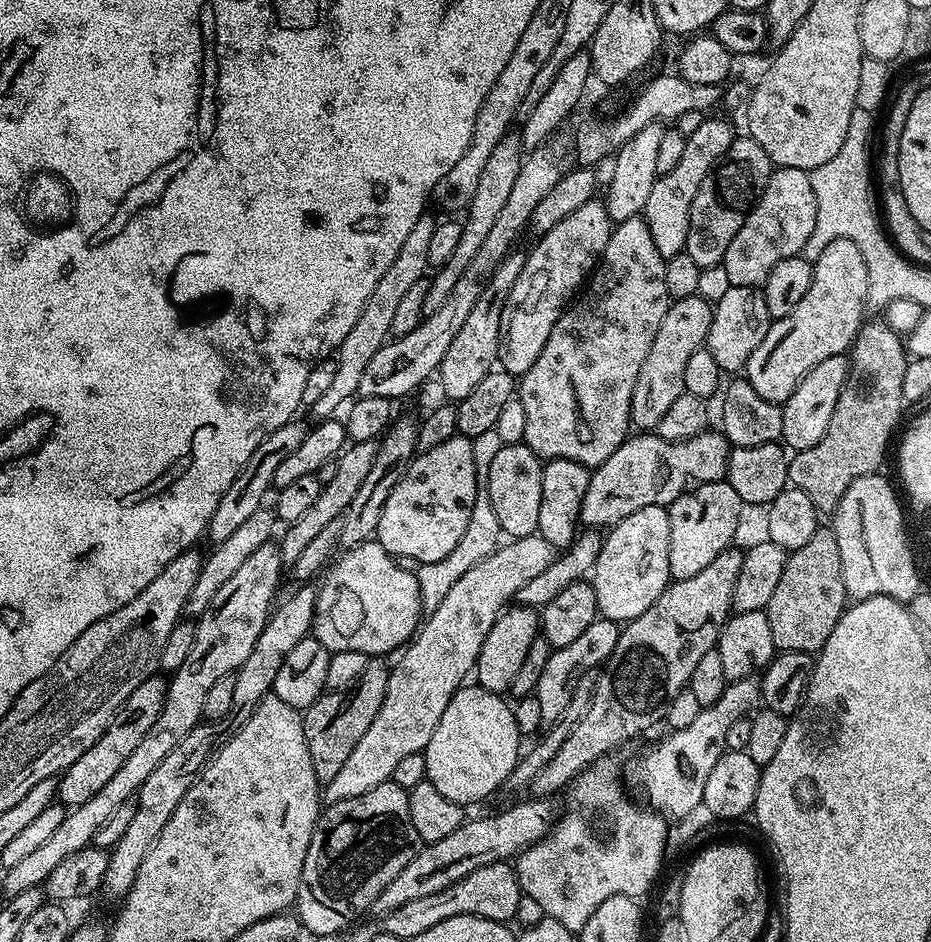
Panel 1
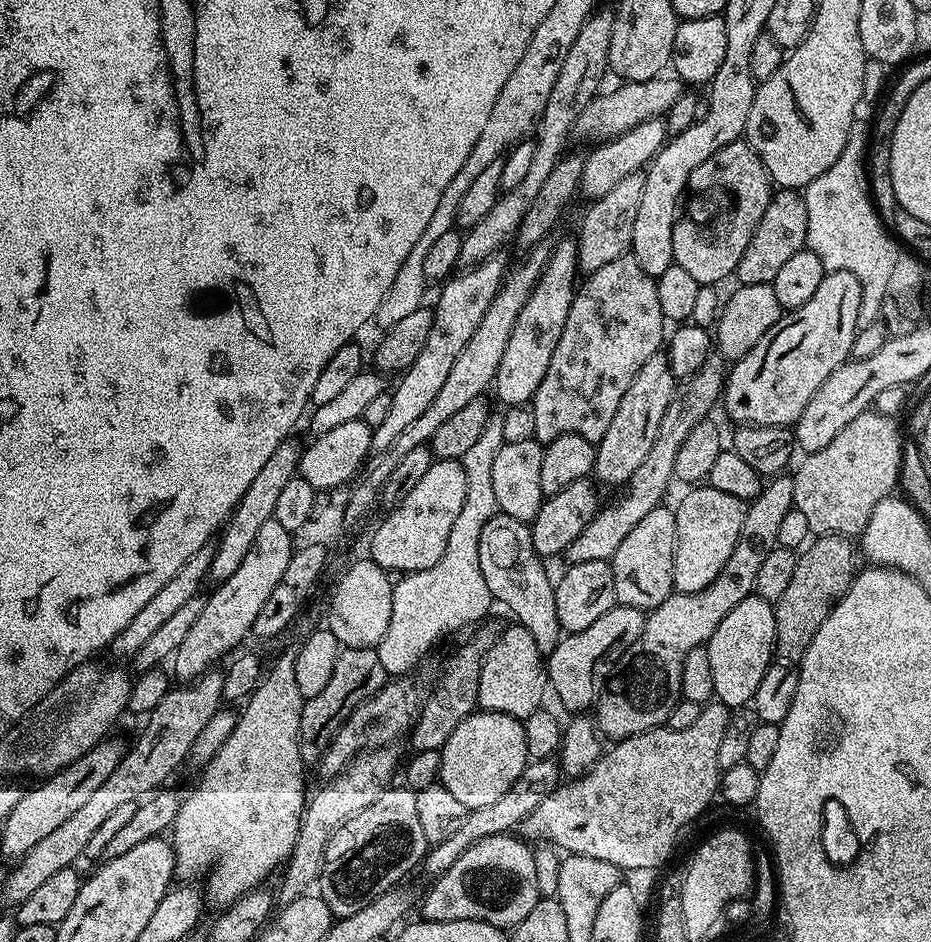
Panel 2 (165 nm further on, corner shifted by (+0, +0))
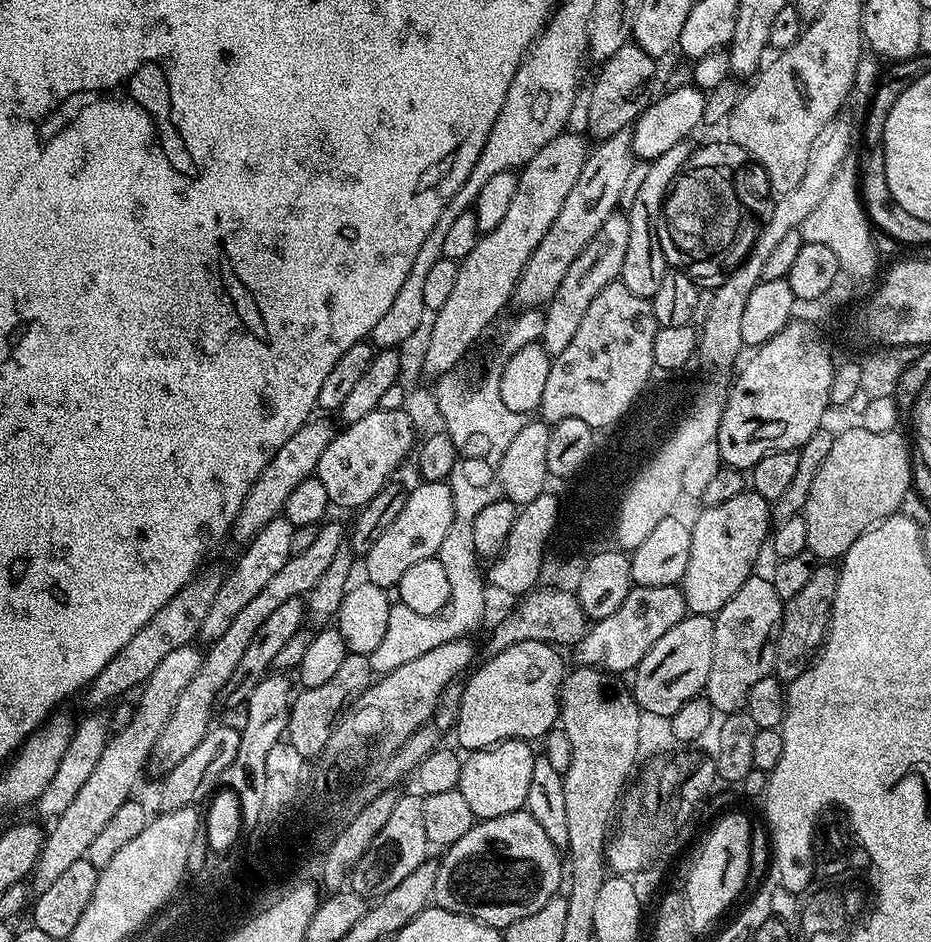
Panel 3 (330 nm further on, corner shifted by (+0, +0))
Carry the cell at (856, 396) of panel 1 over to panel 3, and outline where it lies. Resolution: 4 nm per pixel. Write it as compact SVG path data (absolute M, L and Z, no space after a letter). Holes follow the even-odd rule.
M853 426L836 436L834 446L830 446L830 454L826 454L826 462L822 462L822 466L818 466L818 474L814 474L802 513L806 522L807 551L815 554L817 561L839 561L848 553L850 546L858 542L862 533L869 532L880 521L901 511L900 503L910 496L912 488L912 452L909 441L907 444L900 435L899 431L874 434L871 430Z

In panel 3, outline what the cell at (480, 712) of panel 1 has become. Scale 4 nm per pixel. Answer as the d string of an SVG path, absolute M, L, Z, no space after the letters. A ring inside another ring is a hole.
M503 740L492 748L477 748L460 765L460 793L470 805L477 821L498 818L502 814L519 812L524 808L530 790L530 777L534 775L537 753L526 740Z

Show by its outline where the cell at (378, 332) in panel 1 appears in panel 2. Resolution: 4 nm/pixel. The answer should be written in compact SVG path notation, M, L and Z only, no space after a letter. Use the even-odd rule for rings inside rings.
M292 438L285 440L278 446L278 450L274 450L274 454L270 454L266 466L262 466L262 470L258 470L258 478L254 478L254 482L250 482L250 490L246 490L246 494L242 494L238 506L228 517L228 523L222 532L224 541L215 549L215 556L208 572L207 579L213 585L223 584L226 578L230 578L230 574L234 574L234 570L238 570L238 566L242 566L242 561L246 559L250 546L254 546L254 537L258 535L261 526L267 520L272 519L279 492L297 476L302 448L294 441L295 439Z

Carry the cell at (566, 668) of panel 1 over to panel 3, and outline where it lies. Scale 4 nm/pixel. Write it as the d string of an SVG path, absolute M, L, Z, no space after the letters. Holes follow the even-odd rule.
M674 584L665 588L634 586L614 614L606 614L606 618L595 621L583 638L576 641L575 663L585 668L603 668L609 674L631 673L642 658L646 658L650 646L654 646L654 642L658 642L666 630L678 626L678 622L682 622L687 615L689 611L683 587Z

